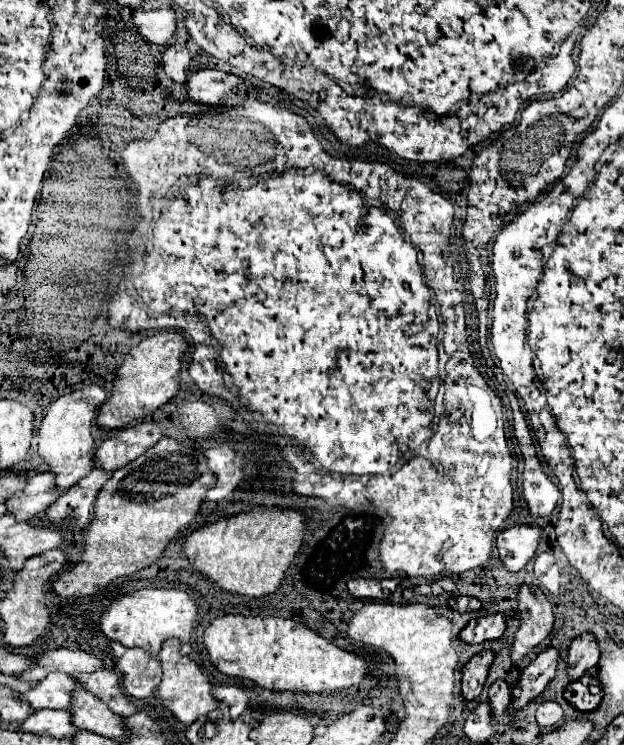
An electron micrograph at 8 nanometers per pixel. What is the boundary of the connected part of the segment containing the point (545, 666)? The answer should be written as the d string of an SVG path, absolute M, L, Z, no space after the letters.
M546 648L538 658L524 668L518 688L512 690L512 704L508 708L508 714L514 714L516 710L524 708L530 700L542 694L542 690L548 686L548 682L556 676L556 666L560 660L558 648Z

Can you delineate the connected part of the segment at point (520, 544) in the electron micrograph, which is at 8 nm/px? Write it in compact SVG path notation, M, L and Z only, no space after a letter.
M516 524L498 532L496 546L500 560L510 572L522 570L536 554L542 538L542 528L536 524Z

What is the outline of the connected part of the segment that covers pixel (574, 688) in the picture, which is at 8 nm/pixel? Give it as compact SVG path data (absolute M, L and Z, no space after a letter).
M582 676L580 680L574 680L574 682L568 684L568 690L564 692L564 698L566 698L572 706L576 706L578 710L582 710L582 712L594 710L594 708L598 708L600 700L602 700L600 680Z

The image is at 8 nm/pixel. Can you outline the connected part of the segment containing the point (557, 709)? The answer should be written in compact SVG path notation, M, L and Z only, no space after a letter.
M542 702L536 710L536 722L544 728L550 728L550 726L556 726L558 722L564 720L564 710L560 704L556 702Z

